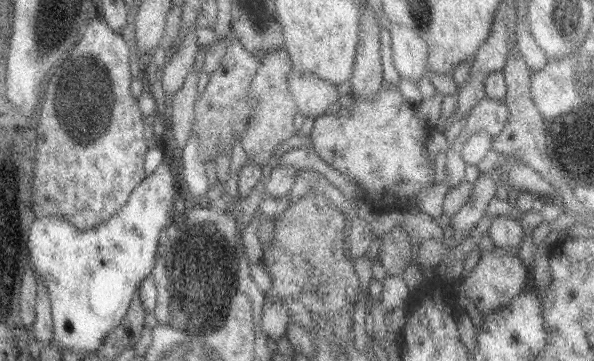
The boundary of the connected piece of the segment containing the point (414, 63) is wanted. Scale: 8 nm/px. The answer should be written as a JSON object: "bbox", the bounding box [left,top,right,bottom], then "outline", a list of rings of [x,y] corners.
{"bbox":[389,23,427,83],"outline":[[[389,23],[391,58],[394,69],[400,79],[408,79],[418,83],[420,78],[427,76],[425,63],[427,60],[427,45],[414,30]]]}

